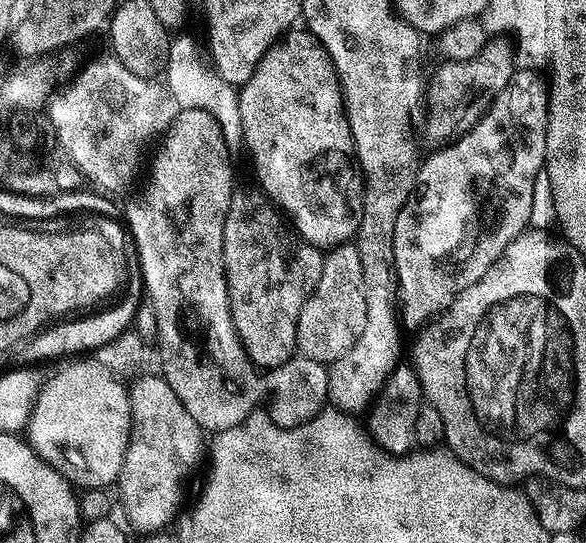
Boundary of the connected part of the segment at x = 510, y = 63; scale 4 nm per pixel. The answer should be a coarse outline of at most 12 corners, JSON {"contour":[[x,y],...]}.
{"contour":[[510,42],[440,62],[427,135],[446,145],[491,108],[517,70]]}

